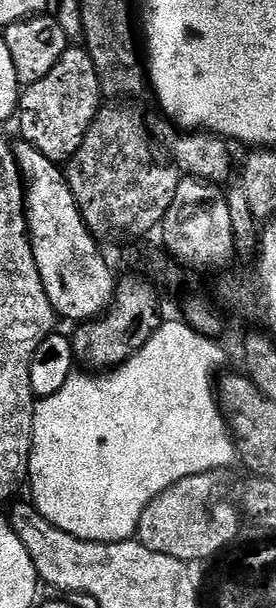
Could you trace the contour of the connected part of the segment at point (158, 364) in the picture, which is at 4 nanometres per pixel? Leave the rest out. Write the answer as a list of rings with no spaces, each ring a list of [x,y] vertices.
[[[161,322],[160,327],[142,345],[134,357],[130,357],[121,367],[113,367],[107,373],[73,373],[50,397],[40,399],[32,408],[32,448],[28,454],[28,473],[26,483],[32,486],[31,506],[36,508],[37,515],[41,515],[48,523],[53,523],[62,533],[70,533],[83,543],[122,543],[131,540],[136,534],[136,526],[150,501],[154,501],[165,491],[173,487],[178,481],[195,475],[206,475],[219,472],[219,467],[228,467],[236,459],[236,444],[229,432],[228,424],[216,402],[214,378],[212,374],[224,363],[224,351],[216,344],[215,338],[202,335],[188,326],[187,322]]]

